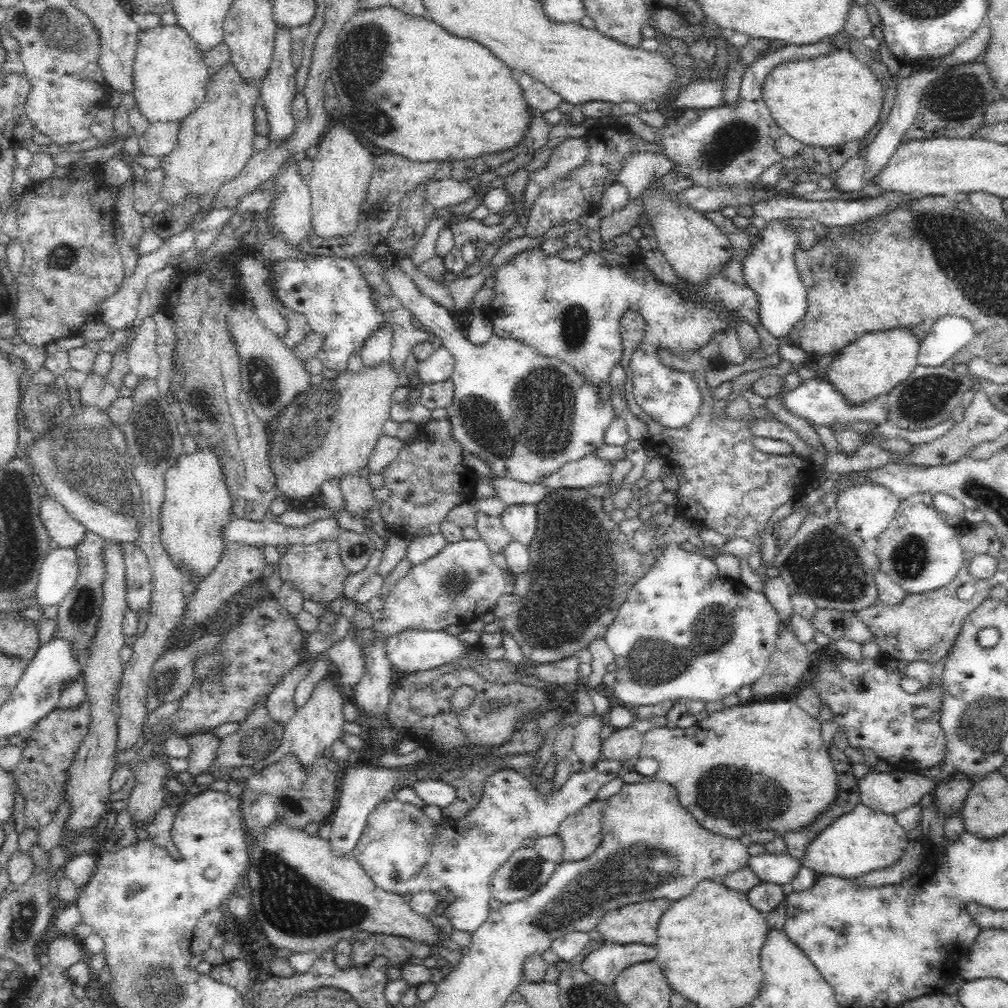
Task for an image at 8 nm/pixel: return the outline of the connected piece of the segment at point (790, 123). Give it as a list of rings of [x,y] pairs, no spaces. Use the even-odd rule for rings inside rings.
[[[836,48],[834,52],[820,54],[816,58],[784,60],[776,64],[768,72],[762,97],[783,133],[815,149],[828,150],[836,144],[866,138],[880,118],[884,87],[867,64],[860,62],[848,49]]]

